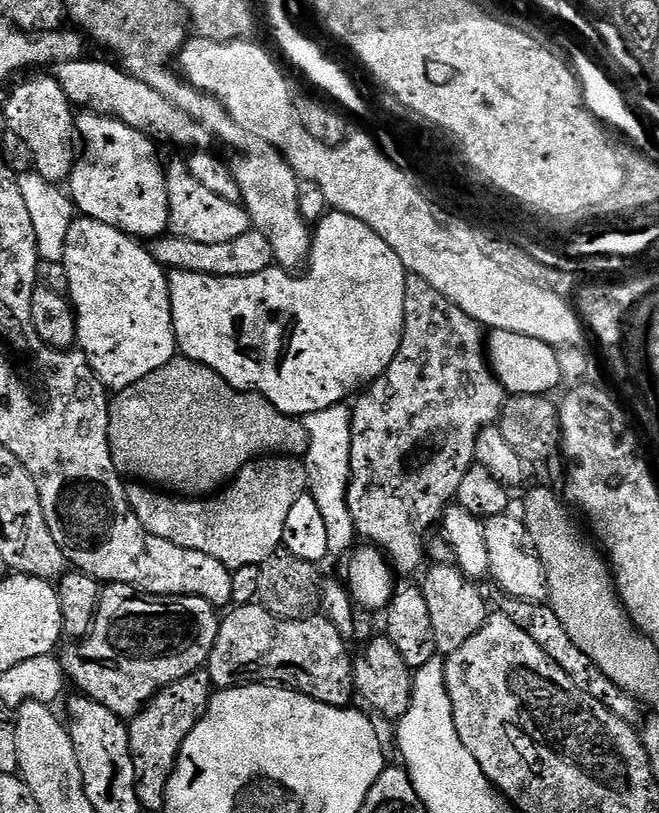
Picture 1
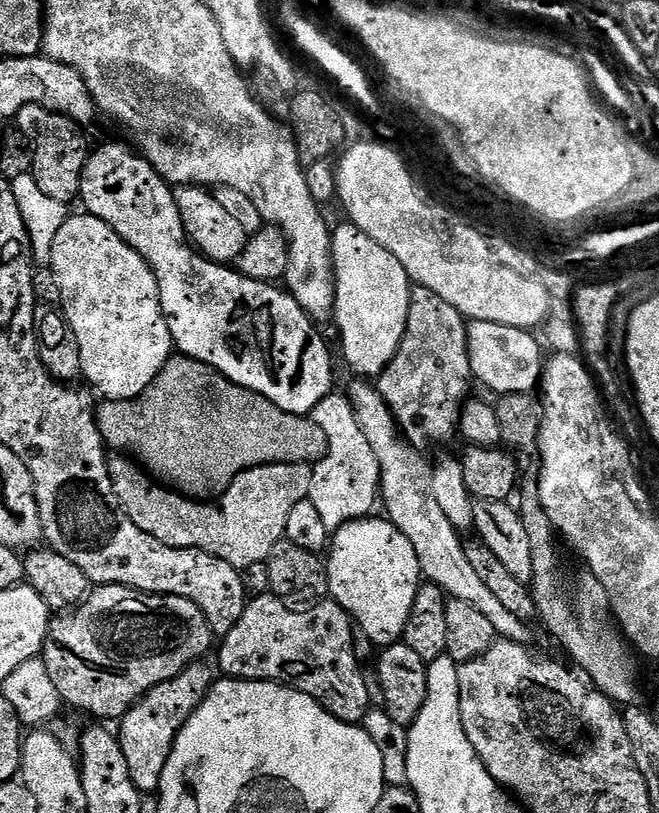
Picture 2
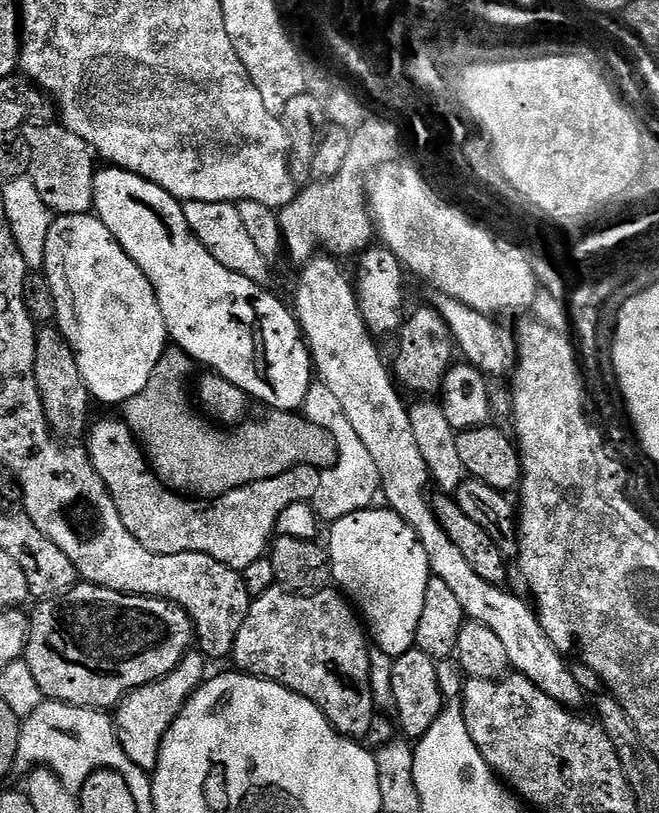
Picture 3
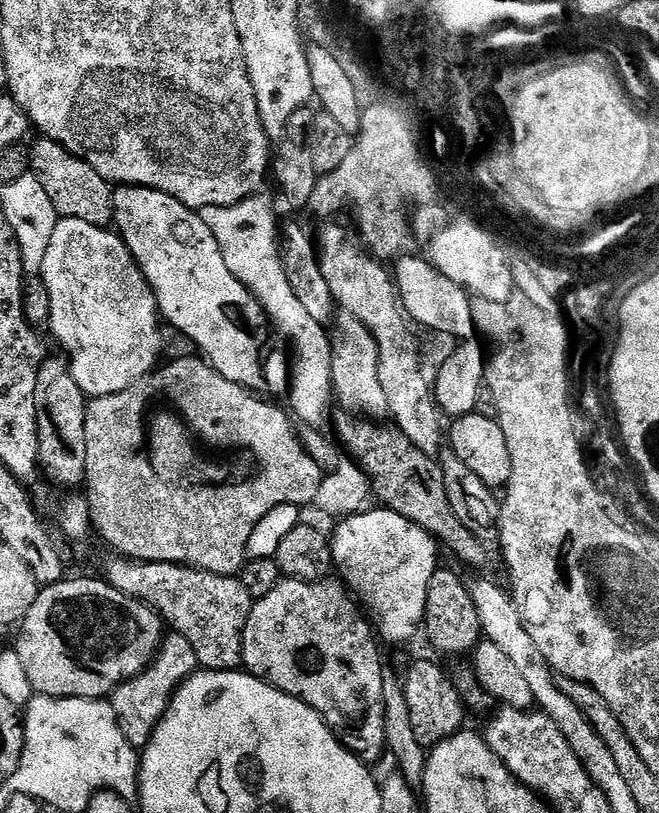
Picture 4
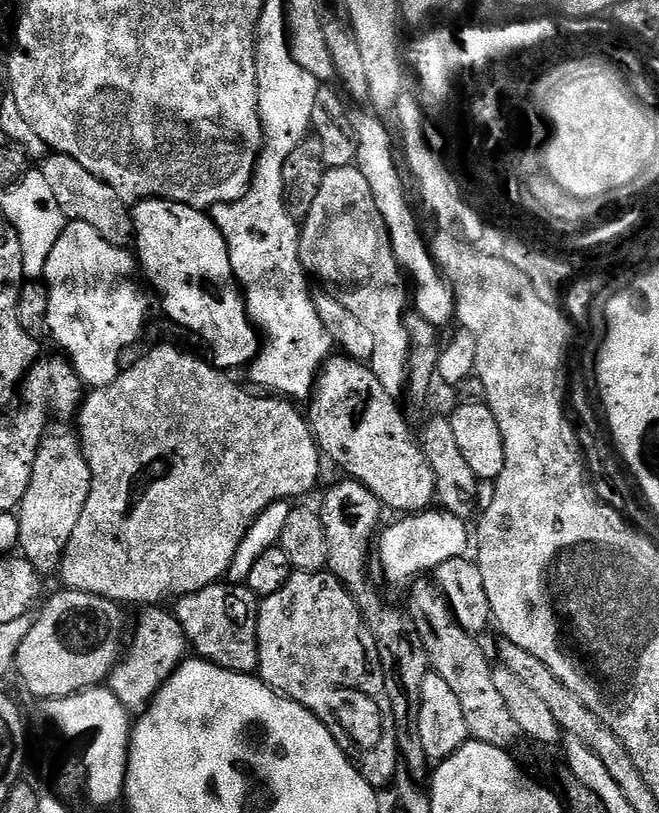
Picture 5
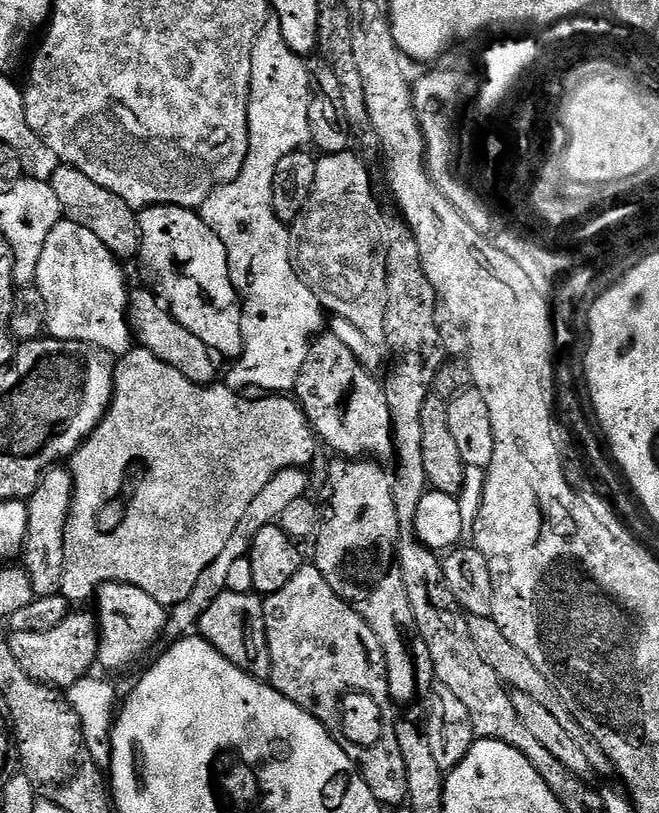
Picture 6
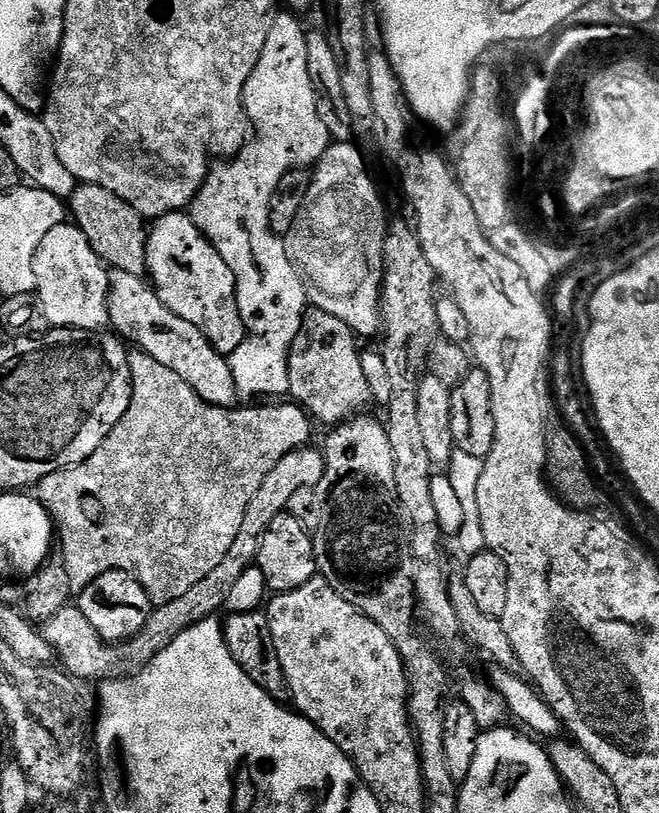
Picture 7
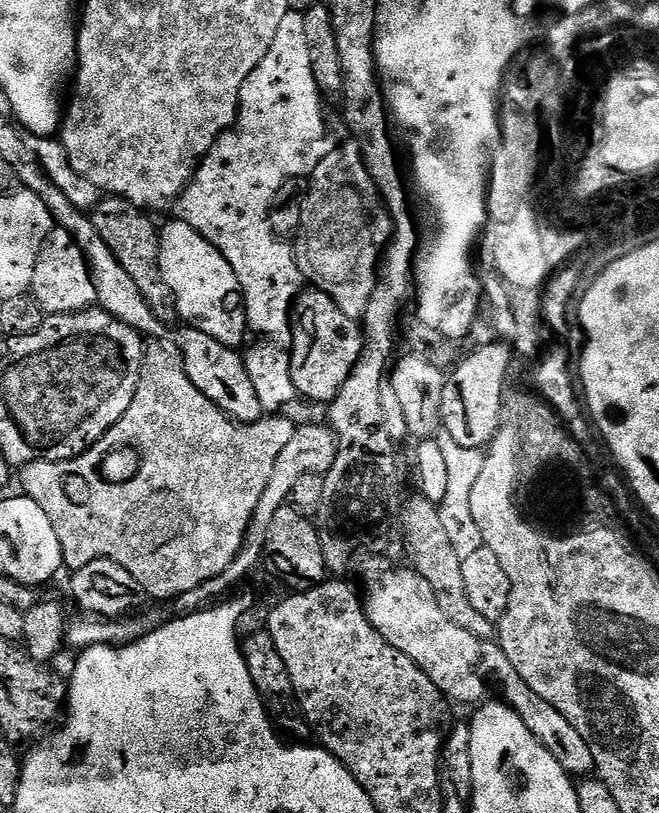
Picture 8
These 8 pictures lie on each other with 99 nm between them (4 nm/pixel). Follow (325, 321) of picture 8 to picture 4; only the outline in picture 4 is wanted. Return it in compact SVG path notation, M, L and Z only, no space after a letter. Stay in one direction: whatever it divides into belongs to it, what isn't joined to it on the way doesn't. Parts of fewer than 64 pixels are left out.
M340 410L335 413L334 428L335 424L335 439L342 445L343 451L366 473L375 499L380 499L377 501L383 507L402 514L402 518L429 532L433 540L443 547L445 544L462 563L469 564L472 568L480 568L487 562L485 541L466 530L466 526L462 526L458 519L458 514L450 510L444 475L433 457L422 454L422 450L418 450L418 446L414 446L414 442L410 442L406 434L402 434L395 426L387 428L387 423L377 422L348 410Z

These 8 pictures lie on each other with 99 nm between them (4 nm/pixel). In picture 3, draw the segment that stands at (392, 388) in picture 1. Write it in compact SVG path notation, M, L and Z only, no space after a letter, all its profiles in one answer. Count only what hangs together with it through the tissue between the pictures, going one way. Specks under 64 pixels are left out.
M435 307L416 308L407 313L406 319L401 323L398 329L400 336L400 345L396 348L396 368L394 364L394 379L405 393L424 392L420 394L436 394L440 391L440 384L444 381L444 375L454 363L454 341L446 322L440 314L436 312Z

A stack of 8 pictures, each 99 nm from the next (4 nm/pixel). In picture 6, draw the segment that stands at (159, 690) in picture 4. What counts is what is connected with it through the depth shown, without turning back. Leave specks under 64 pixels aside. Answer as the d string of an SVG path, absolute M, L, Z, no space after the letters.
M110 582L96 589L94 597L94 615L100 626L100 654L99 667L104 667L108 672L120 672L131 664L136 664L156 644L156 639L164 636L164 628L168 624L168 612L165 605L154 602L146 590L138 590L138 586Z

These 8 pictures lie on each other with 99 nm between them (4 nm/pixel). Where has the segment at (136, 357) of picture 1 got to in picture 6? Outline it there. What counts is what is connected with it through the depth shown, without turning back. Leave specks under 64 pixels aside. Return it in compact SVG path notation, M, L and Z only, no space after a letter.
M61 218L50 230L50 238L46 238L46 246L42 246L42 256L38 258L38 270L34 286L42 294L46 302L46 332L54 340L77 340L83 344L91 344L93 348L112 358L127 354L133 347L134 337L128 326L128 297L130 287L124 277L125 265L101 240L86 226L78 226L78 222Z

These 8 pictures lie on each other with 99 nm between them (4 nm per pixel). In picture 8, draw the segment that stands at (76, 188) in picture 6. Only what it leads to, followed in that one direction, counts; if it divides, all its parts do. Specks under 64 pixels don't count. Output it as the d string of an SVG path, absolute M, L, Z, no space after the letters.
M108 196L101 199L90 213L92 225L102 238L102 242L110 246L122 270L130 274L134 286L138 286L138 294L146 298L146 306L150 306L154 318L158 318L165 326L172 326L172 323L177 323L178 313L174 298L165 286L160 273L160 234L157 225L152 225L144 216L147 215L141 209L126 202L120 196Z

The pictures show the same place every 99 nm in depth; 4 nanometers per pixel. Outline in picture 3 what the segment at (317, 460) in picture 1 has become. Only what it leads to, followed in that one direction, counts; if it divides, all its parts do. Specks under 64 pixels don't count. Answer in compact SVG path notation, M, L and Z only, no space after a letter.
M314 382L310 386L302 414L314 426L322 426L334 438L338 446L338 458L333 468L325 468L320 474L318 494L310 501L312 509L321 521L331 522L338 518L346 518L346 514L361 512L363 508L371 508L377 503L380 491L380 475L378 466L374 466L374 458L370 458L370 450L366 450L362 438L350 426L350 418L342 414L342 405L325 384Z

